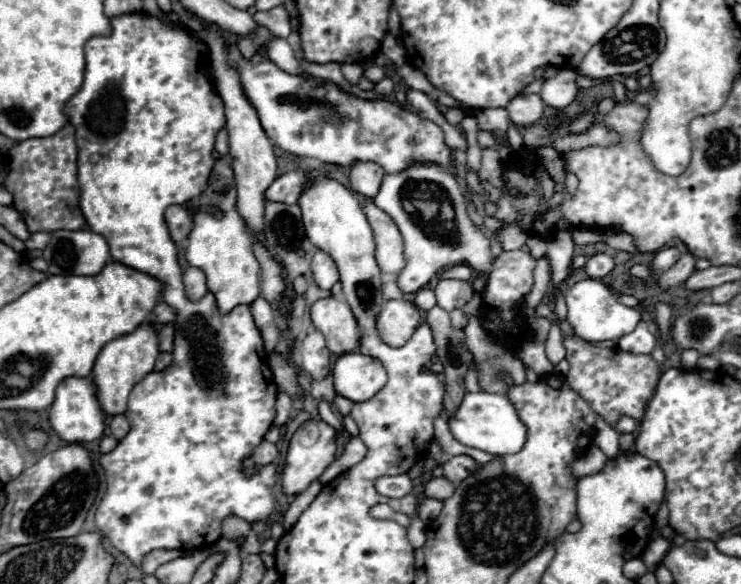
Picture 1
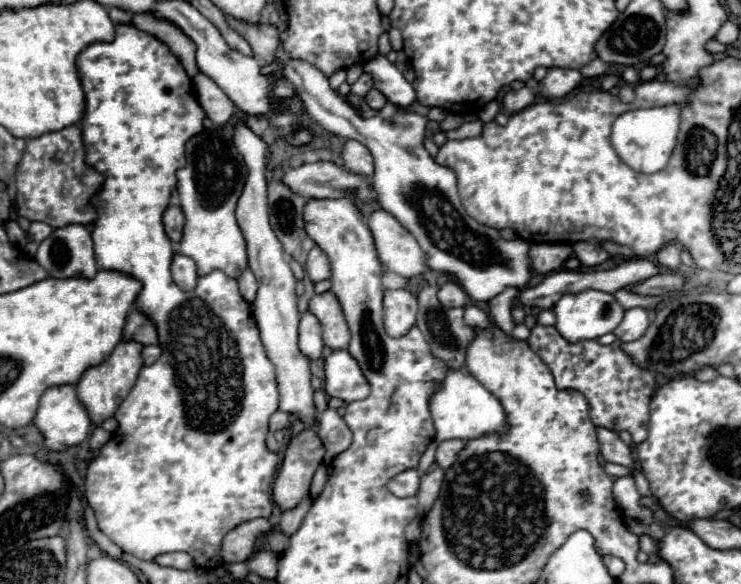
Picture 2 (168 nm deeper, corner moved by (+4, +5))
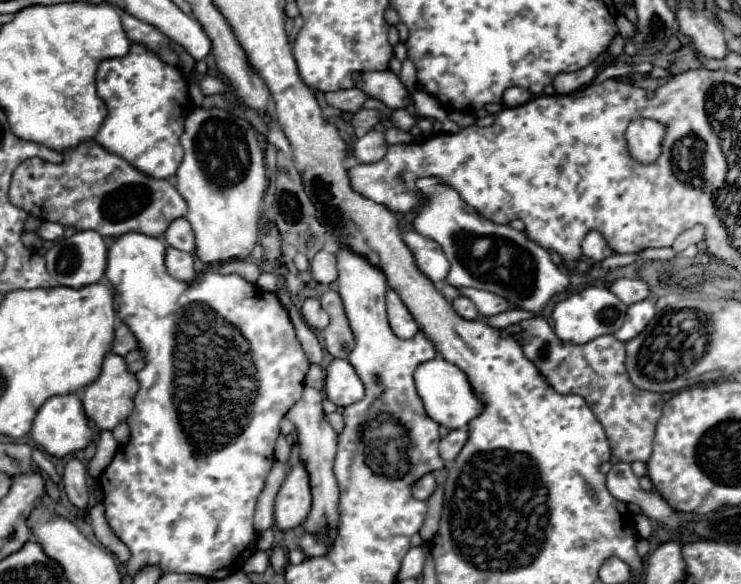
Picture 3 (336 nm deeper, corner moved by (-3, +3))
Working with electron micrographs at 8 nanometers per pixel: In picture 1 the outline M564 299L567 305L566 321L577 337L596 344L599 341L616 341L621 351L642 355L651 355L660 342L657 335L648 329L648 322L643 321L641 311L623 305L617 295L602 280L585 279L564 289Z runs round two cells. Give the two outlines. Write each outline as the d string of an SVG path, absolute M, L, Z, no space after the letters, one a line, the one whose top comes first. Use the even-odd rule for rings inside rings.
M588 278L565 288L564 299L568 310L566 321L570 323L577 337L592 344L599 341L617 341L623 335L631 333L637 327L638 321L642 320L641 311L623 305L619 301L619 295L602 280Z
M641 320L631 333L616 341L616 346L626 353L651 355L659 342L659 337L648 329L648 322Z

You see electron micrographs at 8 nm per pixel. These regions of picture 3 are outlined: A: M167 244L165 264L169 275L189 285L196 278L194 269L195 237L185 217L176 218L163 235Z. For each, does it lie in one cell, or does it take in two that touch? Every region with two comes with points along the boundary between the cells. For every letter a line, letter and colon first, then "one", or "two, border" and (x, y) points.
A: two, border (167, 247), (176, 247), (193, 253)

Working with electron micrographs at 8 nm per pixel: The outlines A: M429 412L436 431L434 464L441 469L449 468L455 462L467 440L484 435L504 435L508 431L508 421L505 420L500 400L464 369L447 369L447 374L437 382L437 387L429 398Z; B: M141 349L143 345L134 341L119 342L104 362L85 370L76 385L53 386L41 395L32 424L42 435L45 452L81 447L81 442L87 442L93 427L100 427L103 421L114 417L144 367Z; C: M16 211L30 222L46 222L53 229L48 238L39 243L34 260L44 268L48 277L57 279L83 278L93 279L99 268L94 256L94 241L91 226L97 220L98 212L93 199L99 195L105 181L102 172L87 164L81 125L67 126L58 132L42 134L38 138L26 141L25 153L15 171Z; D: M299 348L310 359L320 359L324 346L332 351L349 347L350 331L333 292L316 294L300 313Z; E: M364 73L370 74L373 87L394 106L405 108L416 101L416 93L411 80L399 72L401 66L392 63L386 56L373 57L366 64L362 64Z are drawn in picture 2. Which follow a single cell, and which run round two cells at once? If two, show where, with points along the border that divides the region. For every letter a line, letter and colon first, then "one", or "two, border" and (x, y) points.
A: two, border (465, 441), (460, 438), (450, 438), (443, 439), (437, 444)
B: two, border (75, 385), (76, 397), (84, 407), (93, 426)
C: two, border (90, 226), (70, 223), (54, 229)
D: two, border (306, 309), (321, 324), (321, 338), (324, 345)
E: one

